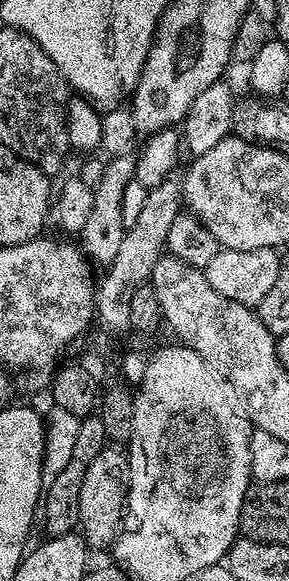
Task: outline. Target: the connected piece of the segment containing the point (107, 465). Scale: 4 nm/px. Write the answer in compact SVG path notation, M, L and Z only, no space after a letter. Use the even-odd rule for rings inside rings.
M108 445L89 461L89 469L85 469L85 481L81 481L81 505L79 506L79 527L83 540L87 542L88 548L92 552L103 551L112 546L115 538L123 525L123 512L127 506L127 480L129 472L127 470L128 452L119 445Z

